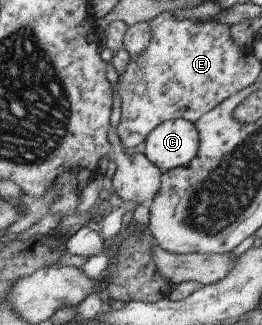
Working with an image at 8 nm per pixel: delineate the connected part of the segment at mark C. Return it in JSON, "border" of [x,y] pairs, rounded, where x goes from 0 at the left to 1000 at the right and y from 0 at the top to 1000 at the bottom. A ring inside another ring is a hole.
{"border":[[[641,366],[595,385],[553,425],[546,477],[618,529],[702,511],[752,471],[760,425],[740,375]]]}

